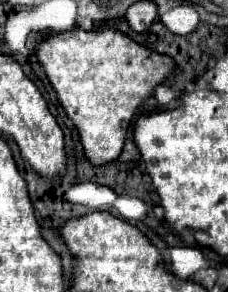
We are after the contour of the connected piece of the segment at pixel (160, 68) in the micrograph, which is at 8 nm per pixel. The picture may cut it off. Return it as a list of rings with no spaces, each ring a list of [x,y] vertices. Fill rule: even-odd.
[[[66,30],[50,34],[38,46],[38,60],[52,82],[58,100],[78,128],[82,146],[94,166],[118,160],[128,126],[152,90],[176,72],[176,62],[152,52],[118,30]]]

